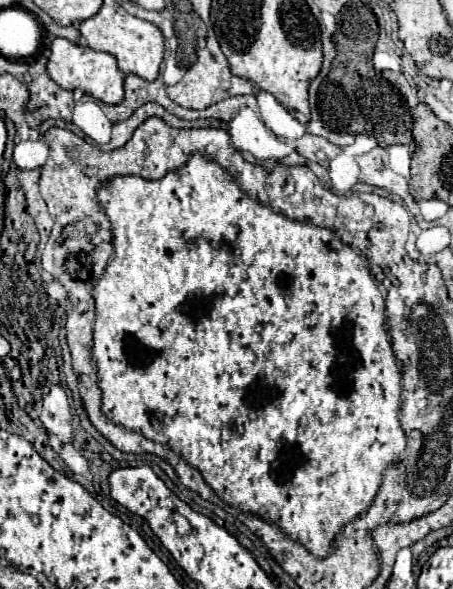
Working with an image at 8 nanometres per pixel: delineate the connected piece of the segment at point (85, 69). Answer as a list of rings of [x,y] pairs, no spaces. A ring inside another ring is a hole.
[[[57,38],[51,44],[51,56],[49,56],[49,64],[47,64],[47,72],[49,76],[65,90],[83,90],[85,94],[105,102],[105,104],[119,104],[125,98],[125,74],[117,68],[117,60],[111,54],[105,52],[95,52],[87,46],[79,46],[73,44],[65,38]]]

